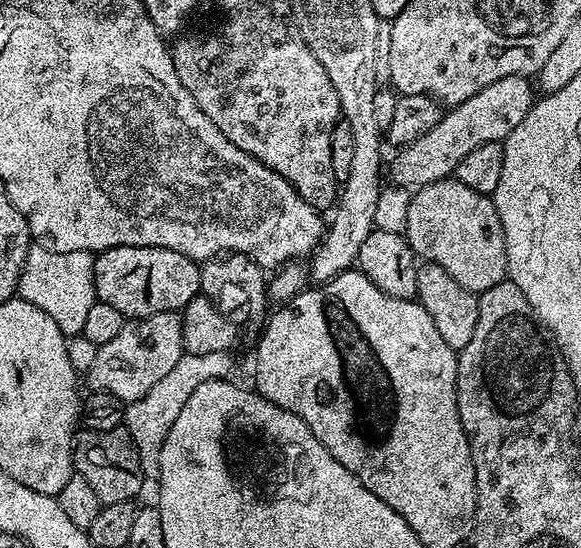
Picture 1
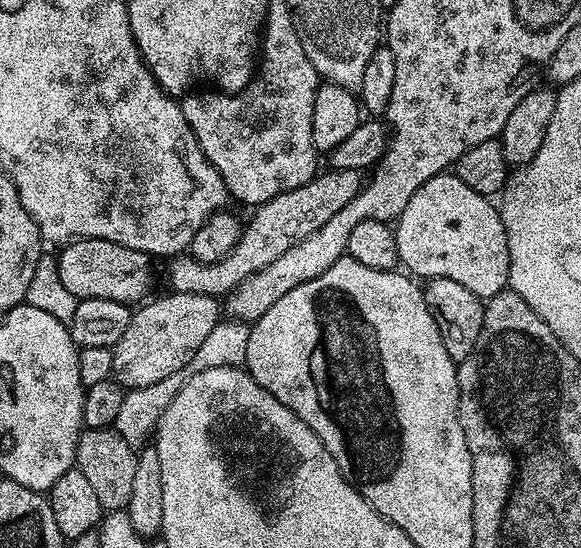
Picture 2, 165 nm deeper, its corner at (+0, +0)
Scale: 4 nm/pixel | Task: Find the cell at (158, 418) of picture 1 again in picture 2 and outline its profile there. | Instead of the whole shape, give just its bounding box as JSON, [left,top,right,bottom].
[114,318,250,450]

